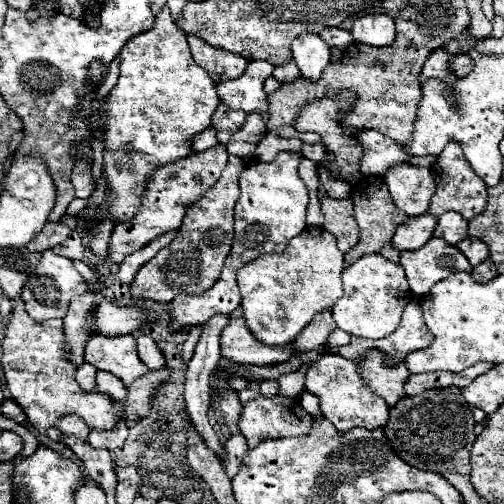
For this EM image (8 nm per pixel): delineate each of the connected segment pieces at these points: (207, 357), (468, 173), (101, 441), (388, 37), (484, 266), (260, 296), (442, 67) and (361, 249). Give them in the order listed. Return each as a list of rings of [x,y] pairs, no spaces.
[[[215,314],[209,322],[203,324],[203,332],[201,332],[201,338],[197,342],[197,348],[195,348],[195,354],[187,366],[187,380],[185,380],[185,406],[187,406],[187,412],[189,412],[189,418],[191,418],[191,424],[195,426],[195,430],[199,432],[199,436],[203,438],[203,442],[209,446],[209,450],[219,458],[219,460],[225,460],[227,452],[223,448],[223,444],[219,442],[213,426],[209,424],[207,420],[207,408],[209,408],[209,402],[211,402],[211,390],[209,390],[209,378],[213,374],[213,370],[217,368],[217,362],[221,360],[221,352],[219,352],[219,334],[221,330],[231,322],[231,316],[223,316],[223,314]]]
[[[449,142],[445,146],[445,150],[437,156],[437,162],[431,168],[431,172],[433,172],[433,178],[435,178],[435,184],[437,184],[437,192],[433,194],[431,204],[429,204],[429,212],[433,216],[441,216],[441,214],[453,210],[453,212],[459,212],[465,220],[471,220],[471,218],[475,218],[477,214],[483,212],[485,202],[487,202],[487,186],[475,174],[471,164],[465,160],[459,144]]]
[[[119,422],[119,428],[115,432],[99,432],[99,430],[91,430],[89,434],[89,444],[93,448],[105,448],[105,450],[117,450],[123,446],[127,438],[127,426],[123,422]]]
[[[367,14],[353,22],[353,40],[369,46],[389,46],[395,36],[395,20],[389,14]]]
[[[487,258],[487,260],[483,260],[481,264],[473,266],[471,276],[473,276],[477,282],[483,282],[483,284],[485,284],[485,282],[489,282],[489,280],[493,280],[493,278],[497,276],[497,270],[495,270],[493,260],[491,260],[491,258]]]
[[[305,228],[283,254],[263,254],[239,268],[237,282],[247,328],[267,346],[291,344],[319,312],[343,296],[341,272],[343,252],[335,246],[335,238],[323,228]]]
[[[441,48],[433,50],[425,60],[425,66],[423,66],[423,72],[421,72],[421,82],[427,80],[427,78],[439,78],[443,82],[455,84],[457,78],[451,72],[447,72],[447,60],[449,60],[447,52],[441,52]]]
[[[365,176],[363,180],[355,182],[353,190],[351,190],[351,198],[355,202],[355,220],[359,224],[361,236],[359,236],[359,242],[345,254],[345,266],[351,266],[355,260],[359,260],[365,254],[377,254],[385,244],[391,242],[397,226],[401,226],[409,220],[409,216],[393,204],[389,190],[387,190],[387,184],[379,176],[375,176],[375,178]]]

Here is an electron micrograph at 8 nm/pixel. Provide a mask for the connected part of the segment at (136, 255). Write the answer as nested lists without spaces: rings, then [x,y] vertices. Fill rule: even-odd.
[[[167,232],[167,236],[159,236],[159,240],[153,240],[151,244],[147,244],[147,248],[141,248],[139,252],[133,252],[131,256],[127,256],[121,264],[119,264],[119,272],[117,272],[117,278],[123,282],[123,284],[131,284],[137,270],[149,262],[163,246],[167,246],[171,240],[175,238],[175,232]]]

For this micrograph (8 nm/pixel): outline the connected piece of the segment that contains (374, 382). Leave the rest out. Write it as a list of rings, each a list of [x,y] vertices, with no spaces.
[[[367,350],[363,360],[357,362],[361,378],[367,388],[381,396],[391,408],[405,398],[405,382],[409,378],[407,366],[403,362],[389,366],[385,362],[385,354],[381,350]]]

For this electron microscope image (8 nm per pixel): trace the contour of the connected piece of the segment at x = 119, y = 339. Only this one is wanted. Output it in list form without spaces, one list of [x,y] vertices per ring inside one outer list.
[[[131,334],[114,337],[92,335],[85,346],[85,362],[93,364],[97,370],[107,370],[119,376],[125,386],[131,386],[137,378],[149,372],[149,368],[139,360],[135,337]]]

